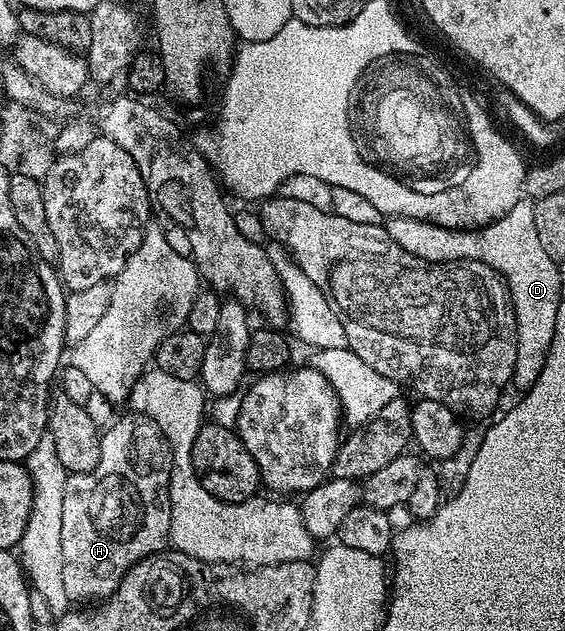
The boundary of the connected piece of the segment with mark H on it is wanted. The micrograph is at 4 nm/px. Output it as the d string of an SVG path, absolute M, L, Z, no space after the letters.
M129 414L122 416L110 429L101 433L100 458L97 464L90 471L69 473L64 484L63 495L63 529L61 531L61 550L64 559L64 590L72 602L102 602L110 597L112 593L119 588L120 582L126 576L132 565L136 565L144 557L157 555L163 551L170 542L171 528L171 500L170 500L170 482L171 470L173 468L173 456L171 454L170 441L166 439L158 425L149 420L144 414Z

